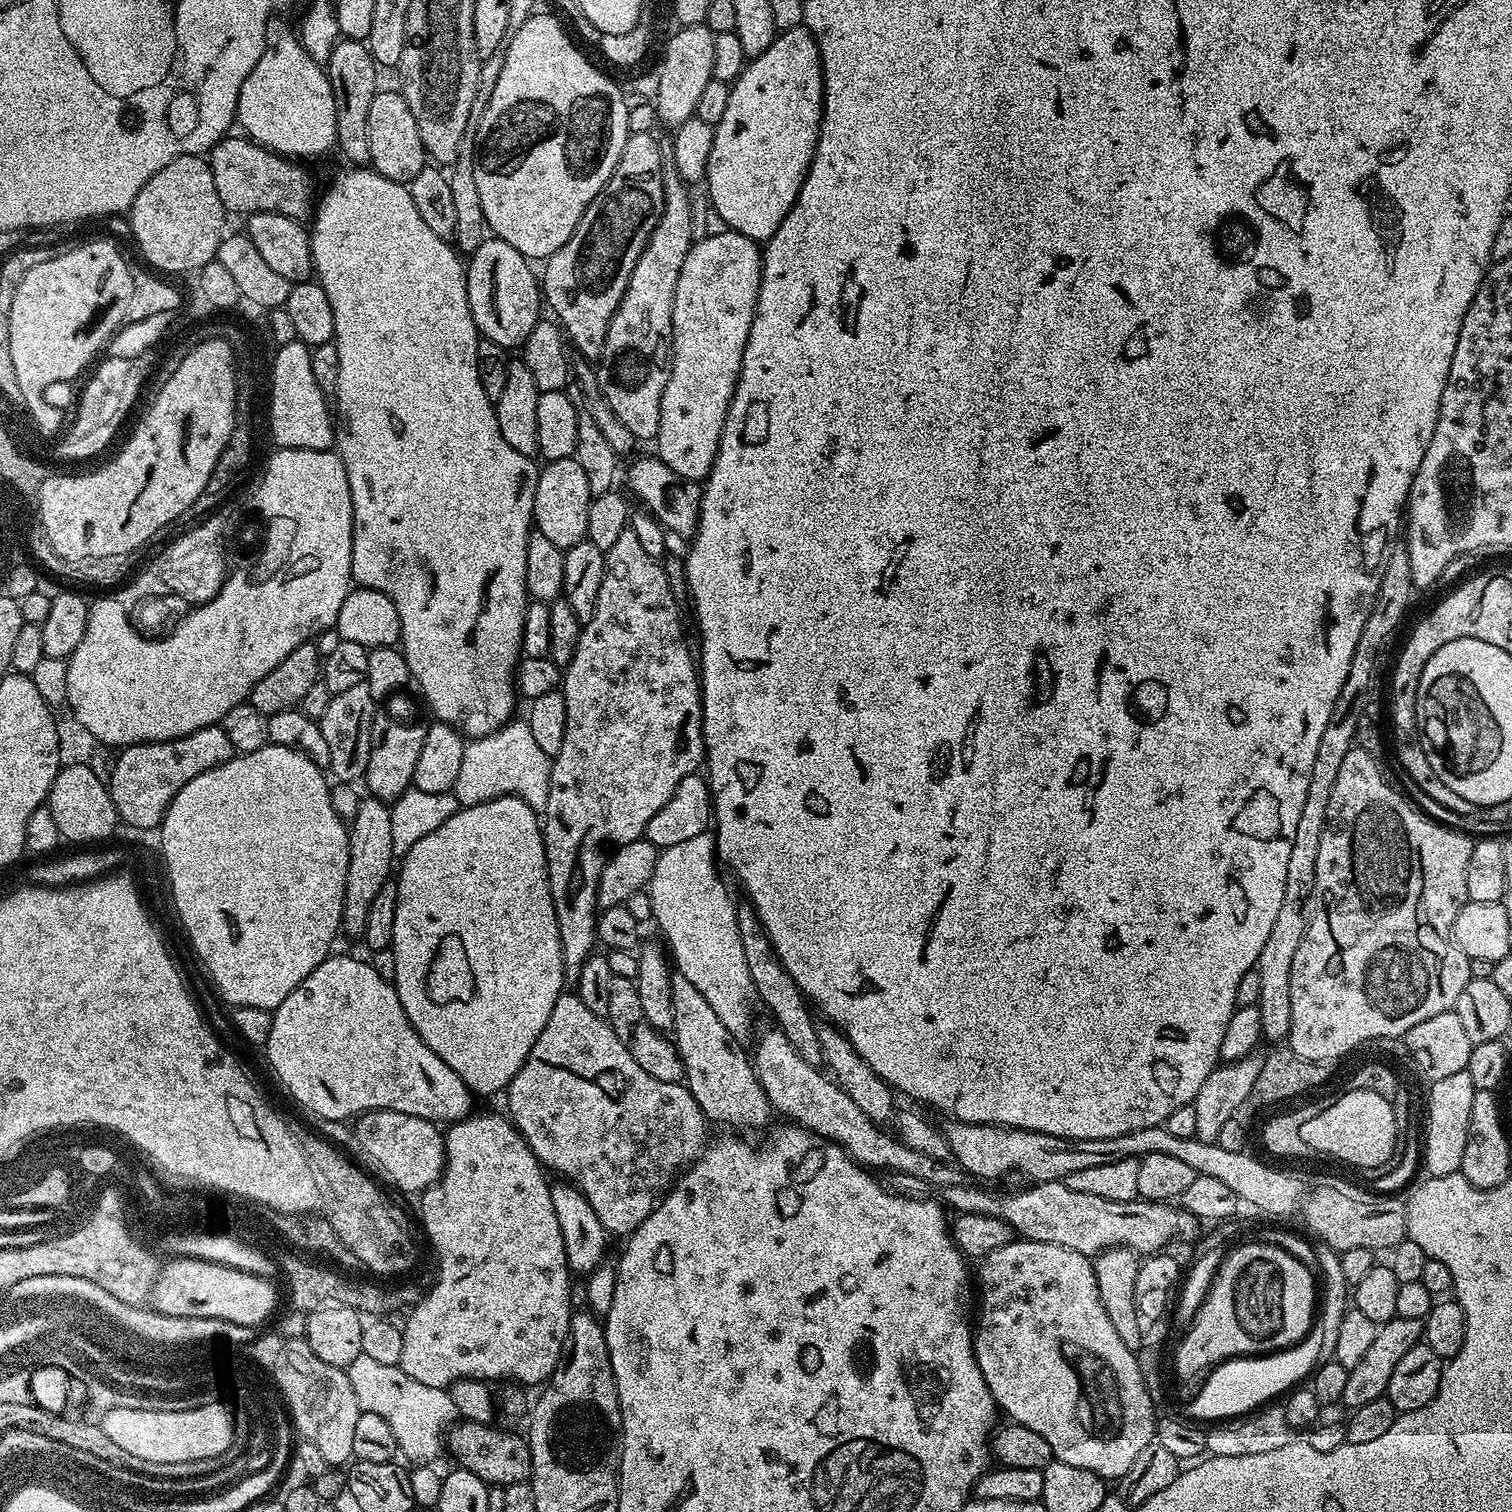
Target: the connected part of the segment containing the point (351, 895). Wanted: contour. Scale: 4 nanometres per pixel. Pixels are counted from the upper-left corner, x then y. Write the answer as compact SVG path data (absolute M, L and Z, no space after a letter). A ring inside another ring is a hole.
M365 795L365 800L356 808L348 829L348 849L350 862L346 866L346 894L340 919L343 931L359 937L366 926L366 914L370 914L370 902L374 902L374 894L389 883L394 872L394 841L390 834L391 807L375 796ZM393 860L393 864L392 864ZM390 875L390 876L388 876Z

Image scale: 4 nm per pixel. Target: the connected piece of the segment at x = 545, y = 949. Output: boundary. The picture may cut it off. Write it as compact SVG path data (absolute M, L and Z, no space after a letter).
M499 796L481 804L470 804L461 807L438 830L426 834L422 842L414 842L410 850L399 861L398 875L394 880L398 890L398 910L394 910L394 938L392 953L394 954L394 974L396 993L402 1002L402 1010L406 1010L406 1018L410 1018L412 1029L419 1034L422 1042L466 1082L466 1086L477 1097L492 1096L495 1092L503 1093L508 1084L522 1070L534 1042L538 1042L538 1034L546 1026L550 1018L550 1010L554 1010L554 1002L565 991L564 955L562 942L558 934L558 918L554 914L554 902L550 894L548 881L548 863L544 849L542 820L537 809L520 796Z

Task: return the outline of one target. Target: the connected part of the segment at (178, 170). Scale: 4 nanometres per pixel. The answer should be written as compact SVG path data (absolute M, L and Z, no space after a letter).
M203 155L179 156L170 166L162 166L162 170L138 190L138 198L134 198L130 209L131 216L132 236L141 254L161 273L195 273L206 267L216 259L218 246L226 235L226 209L214 186L212 165Z

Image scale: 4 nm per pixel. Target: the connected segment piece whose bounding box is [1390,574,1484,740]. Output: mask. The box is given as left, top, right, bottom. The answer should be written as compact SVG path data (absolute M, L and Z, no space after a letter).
M1480 574L1471 575L1468 581L1446 595L1424 618L1419 620L1403 646L1390 680L1390 720L1402 740L1410 740L1417 735L1418 682L1421 681L1426 662L1434 652L1449 642L1457 641L1458 638L1478 638L1479 641L1484 638L1484 632L1476 632L1476 620L1472 620L1472 616L1476 616L1476 604L1480 604L1480 592L1484 592L1484 584L1480 584Z

